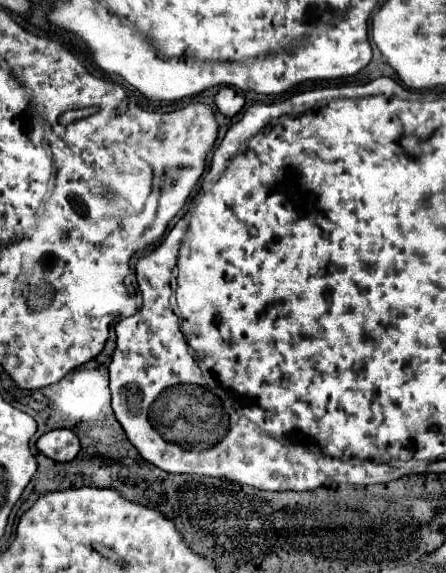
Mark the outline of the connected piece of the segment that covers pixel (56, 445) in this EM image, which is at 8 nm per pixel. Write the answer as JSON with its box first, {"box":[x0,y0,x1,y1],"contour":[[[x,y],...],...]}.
{"box":[37,430,81,462],"contour":[[[51,430],[37,440],[37,448],[55,462],[71,462],[81,450],[73,430]]]}

